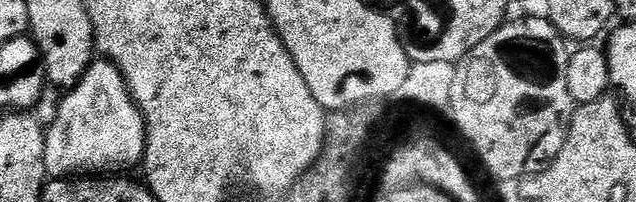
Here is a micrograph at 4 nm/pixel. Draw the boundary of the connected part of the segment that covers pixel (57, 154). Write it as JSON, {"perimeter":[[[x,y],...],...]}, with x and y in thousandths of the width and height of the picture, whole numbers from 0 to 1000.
{"perimeter":[[[149,292],[143,302],[142,327],[138,332],[138,351],[132,351],[132,371],[123,396],[123,416],[118,421],[115,441],[108,446],[108,455],[105,455],[99,480],[104,485],[101,485],[99,500],[93,510],[91,545],[88,545],[85,559],[85,604],[82,604],[80,619],[77,604],[75,634],[72,639],[72,743],[69,748],[69,787],[72,807],[72,851],[80,881],[104,886],[112,866],[186,866],[193,847],[204,847],[198,837],[211,837],[215,827],[215,817],[219,832],[219,822],[225,812],[226,782],[230,772],[230,594],[223,584],[223,554],[217,545],[217,520],[211,505],[211,475],[204,465],[204,436],[200,431],[197,391],[192,386],[192,356],[186,342],[184,322],[179,322],[173,302],[168,302],[165,292]]]}

